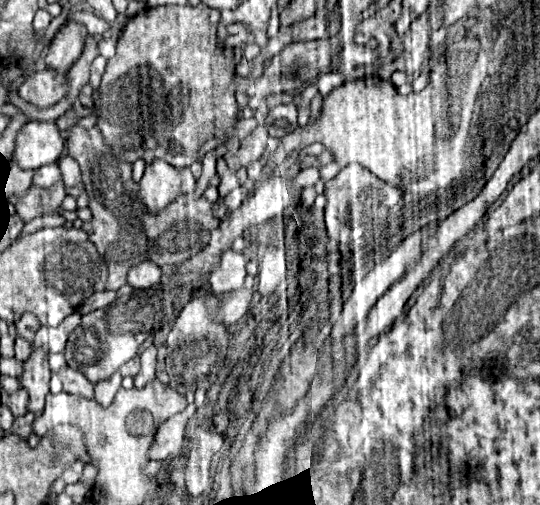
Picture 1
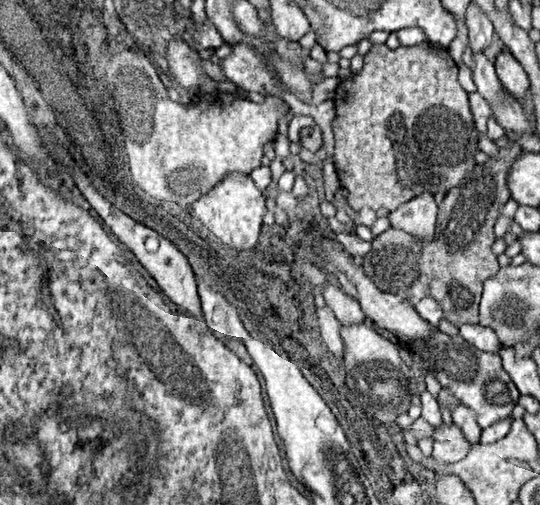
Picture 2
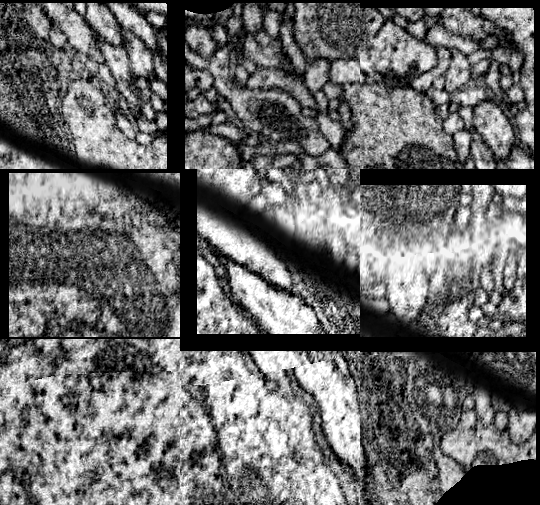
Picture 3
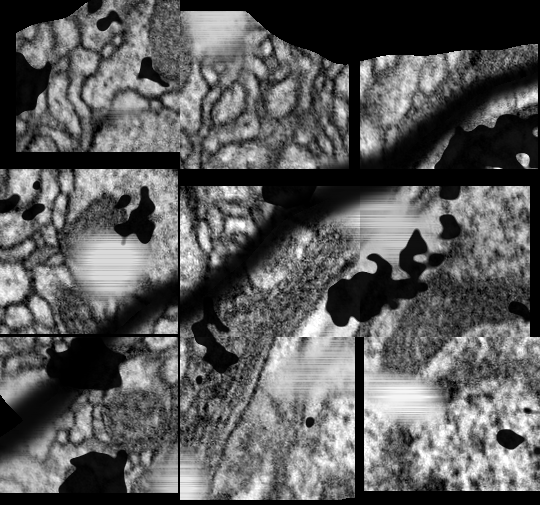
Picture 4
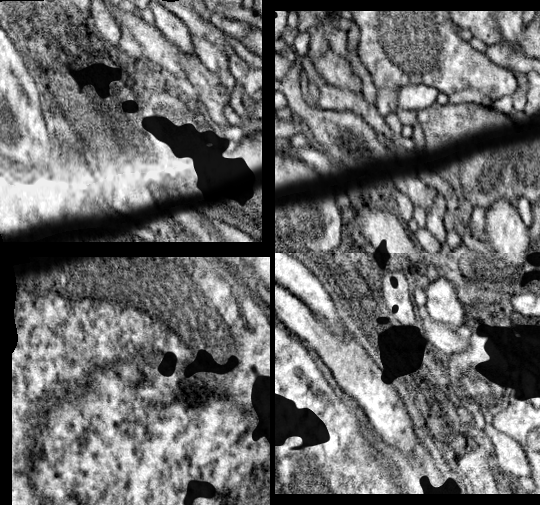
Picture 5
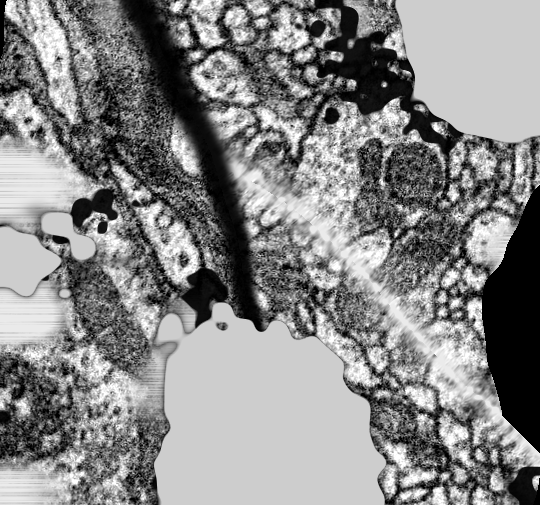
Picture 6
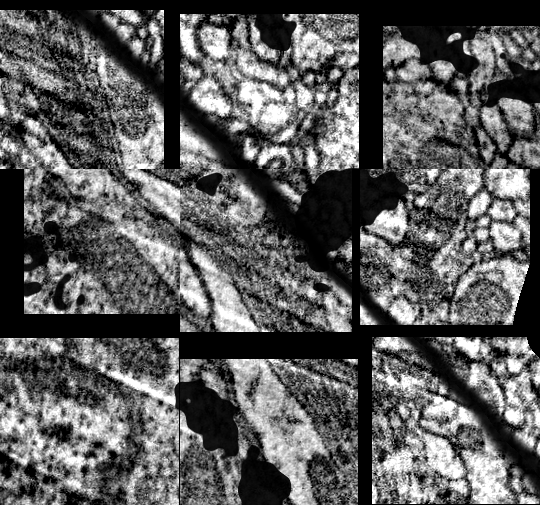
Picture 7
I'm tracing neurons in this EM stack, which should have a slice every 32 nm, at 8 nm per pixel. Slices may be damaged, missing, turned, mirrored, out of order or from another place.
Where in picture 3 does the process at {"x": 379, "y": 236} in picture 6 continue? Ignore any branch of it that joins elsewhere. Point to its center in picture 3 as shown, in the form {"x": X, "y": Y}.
{"x": 408, "y": 294}

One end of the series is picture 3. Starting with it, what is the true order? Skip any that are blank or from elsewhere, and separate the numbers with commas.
3, 5, 1, 4, 7, 2, 6

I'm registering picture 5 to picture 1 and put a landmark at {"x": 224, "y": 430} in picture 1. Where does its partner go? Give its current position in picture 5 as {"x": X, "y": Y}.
{"x": 456, "y": 452}

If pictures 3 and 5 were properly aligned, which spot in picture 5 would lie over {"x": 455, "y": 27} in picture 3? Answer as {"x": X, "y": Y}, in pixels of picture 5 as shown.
{"x": 531, "y": 50}

